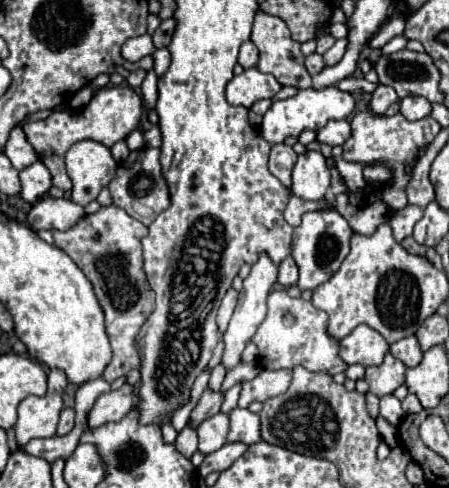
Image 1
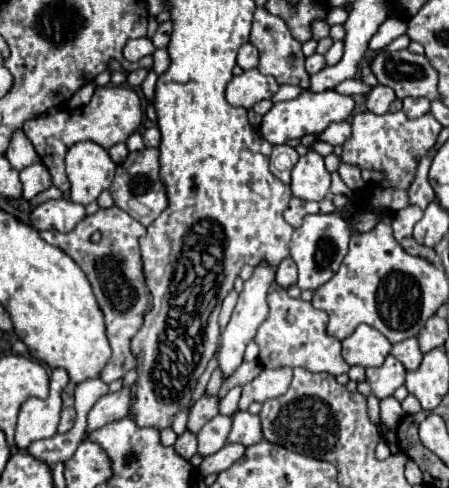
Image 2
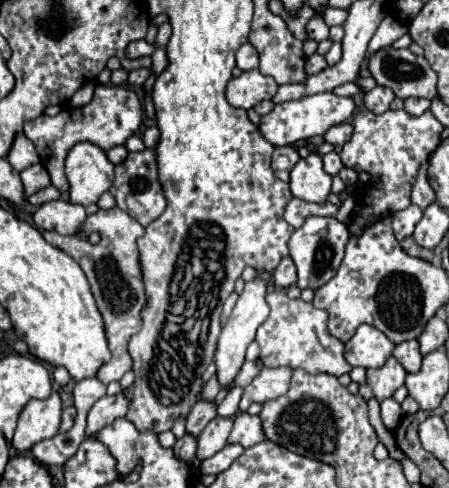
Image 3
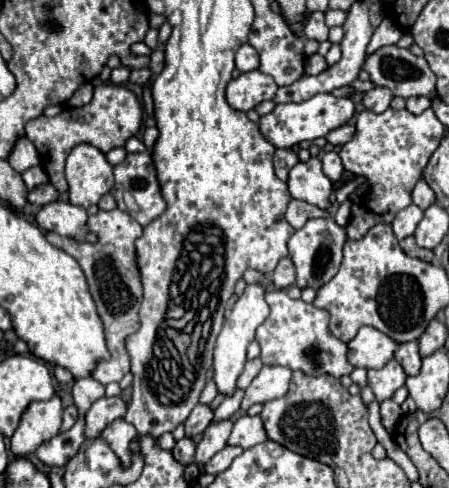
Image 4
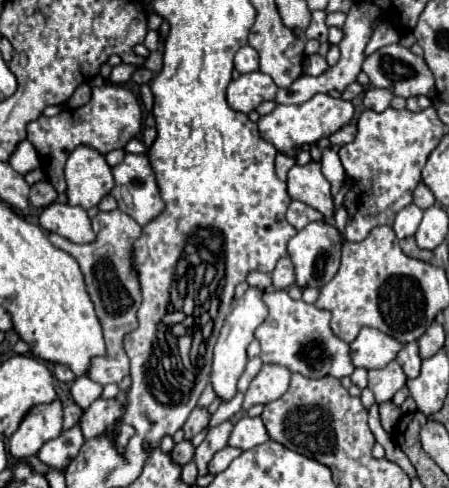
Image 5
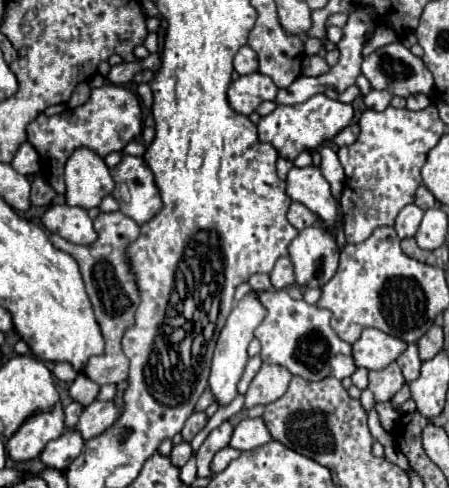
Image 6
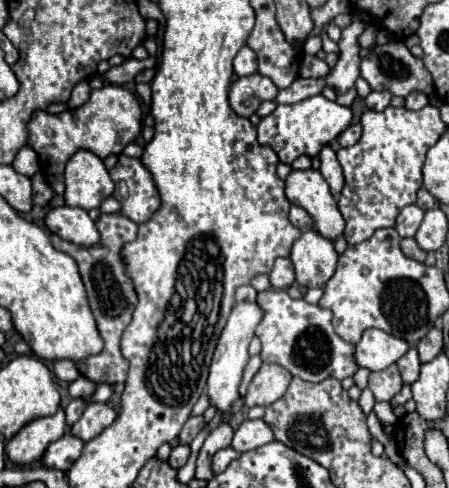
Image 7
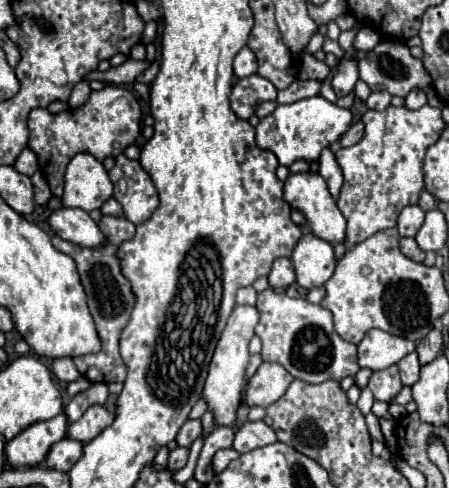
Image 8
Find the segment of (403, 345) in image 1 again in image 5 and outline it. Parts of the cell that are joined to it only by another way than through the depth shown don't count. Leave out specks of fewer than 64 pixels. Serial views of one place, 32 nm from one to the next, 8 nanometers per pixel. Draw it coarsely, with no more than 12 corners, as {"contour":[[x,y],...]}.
{"contour":[[408,342],[396,356],[408,378],[420,372],[418,342]]}

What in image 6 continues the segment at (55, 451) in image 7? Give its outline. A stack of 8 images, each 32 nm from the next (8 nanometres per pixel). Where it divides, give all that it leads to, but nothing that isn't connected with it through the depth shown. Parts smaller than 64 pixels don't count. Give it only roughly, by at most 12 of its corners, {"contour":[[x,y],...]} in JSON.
{"contour":[[76,428],[48,442],[40,460],[66,470],[80,454],[84,438]]}

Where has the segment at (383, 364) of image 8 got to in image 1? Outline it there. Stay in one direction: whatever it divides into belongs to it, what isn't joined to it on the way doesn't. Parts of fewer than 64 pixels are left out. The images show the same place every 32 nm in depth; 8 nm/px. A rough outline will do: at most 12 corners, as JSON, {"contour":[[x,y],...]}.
{"contour":[[360,324],[340,340],[346,364],[376,366],[388,342]]}

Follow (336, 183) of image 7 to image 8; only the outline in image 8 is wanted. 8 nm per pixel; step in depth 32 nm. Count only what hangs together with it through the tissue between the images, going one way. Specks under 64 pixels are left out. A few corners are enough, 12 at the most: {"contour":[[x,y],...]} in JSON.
{"contour":[[330,148],[320,154],[320,176],[338,198],[342,172]]}

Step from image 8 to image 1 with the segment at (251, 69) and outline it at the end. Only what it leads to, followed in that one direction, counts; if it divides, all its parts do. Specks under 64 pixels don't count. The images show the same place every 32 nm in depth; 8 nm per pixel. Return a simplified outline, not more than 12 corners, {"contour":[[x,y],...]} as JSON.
{"contour":[[254,42],[240,46],[238,64],[252,68],[258,62],[258,48]]}

